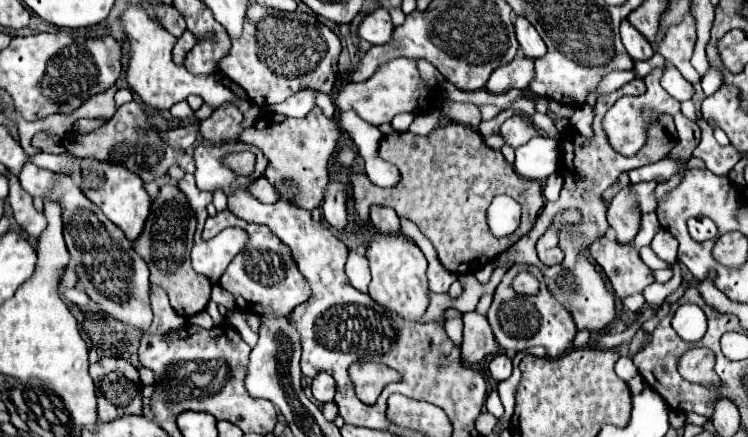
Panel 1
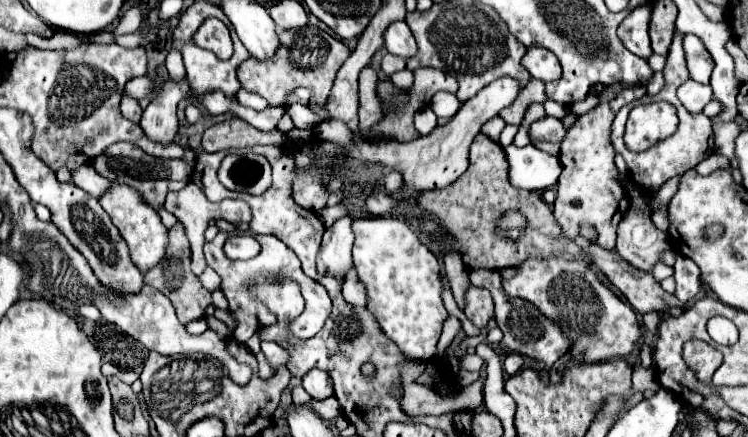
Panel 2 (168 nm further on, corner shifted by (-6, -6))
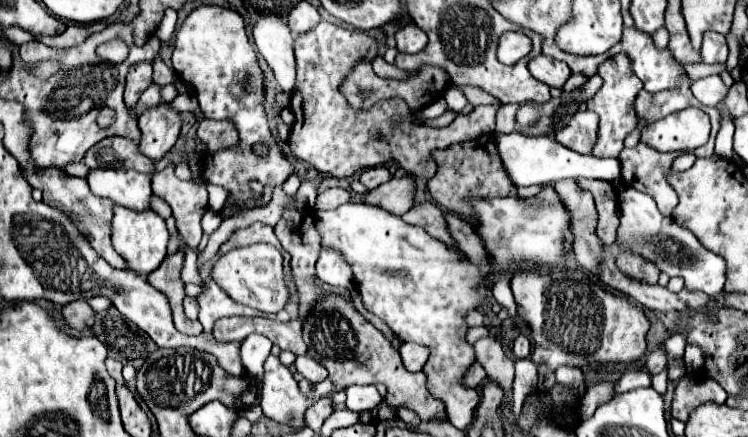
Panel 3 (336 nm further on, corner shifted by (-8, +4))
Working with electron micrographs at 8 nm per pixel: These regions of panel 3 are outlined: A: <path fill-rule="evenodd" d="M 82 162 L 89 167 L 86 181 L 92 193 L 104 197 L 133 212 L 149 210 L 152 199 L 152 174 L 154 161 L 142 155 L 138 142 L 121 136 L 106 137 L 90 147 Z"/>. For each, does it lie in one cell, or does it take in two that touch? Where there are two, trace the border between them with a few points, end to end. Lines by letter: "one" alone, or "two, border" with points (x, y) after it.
A: two, border (89, 170), (91, 168), (133, 168), (138, 172), (151, 175)

